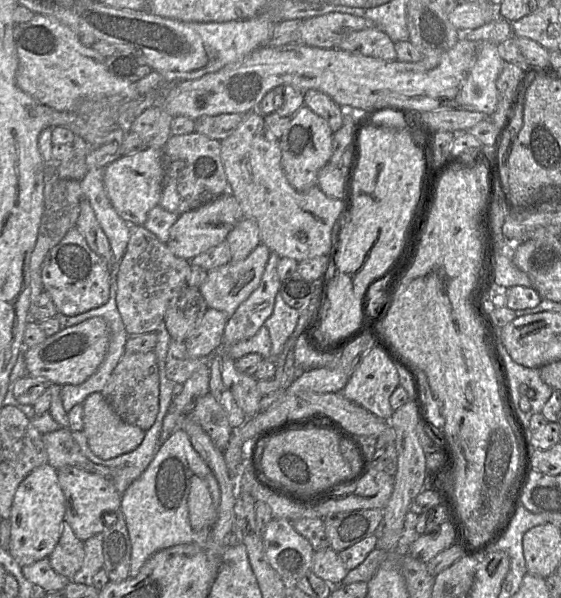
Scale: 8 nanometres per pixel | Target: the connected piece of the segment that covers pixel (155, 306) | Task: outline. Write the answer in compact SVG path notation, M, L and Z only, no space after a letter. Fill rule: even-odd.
M129 225L129 241L117 272L116 303L128 336L154 333L170 303L188 286L190 261L175 256L143 225Z

